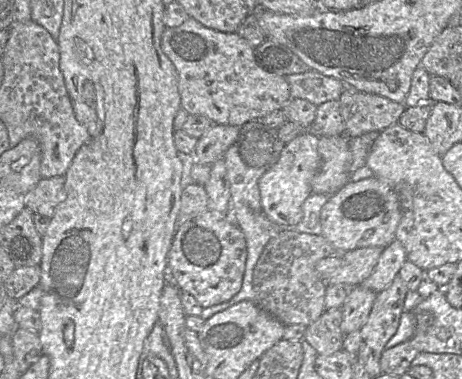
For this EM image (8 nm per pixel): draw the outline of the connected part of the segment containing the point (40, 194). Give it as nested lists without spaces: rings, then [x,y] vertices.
[[[41,178],[25,196],[25,206],[42,216],[52,218],[58,204],[65,199],[65,178]]]

